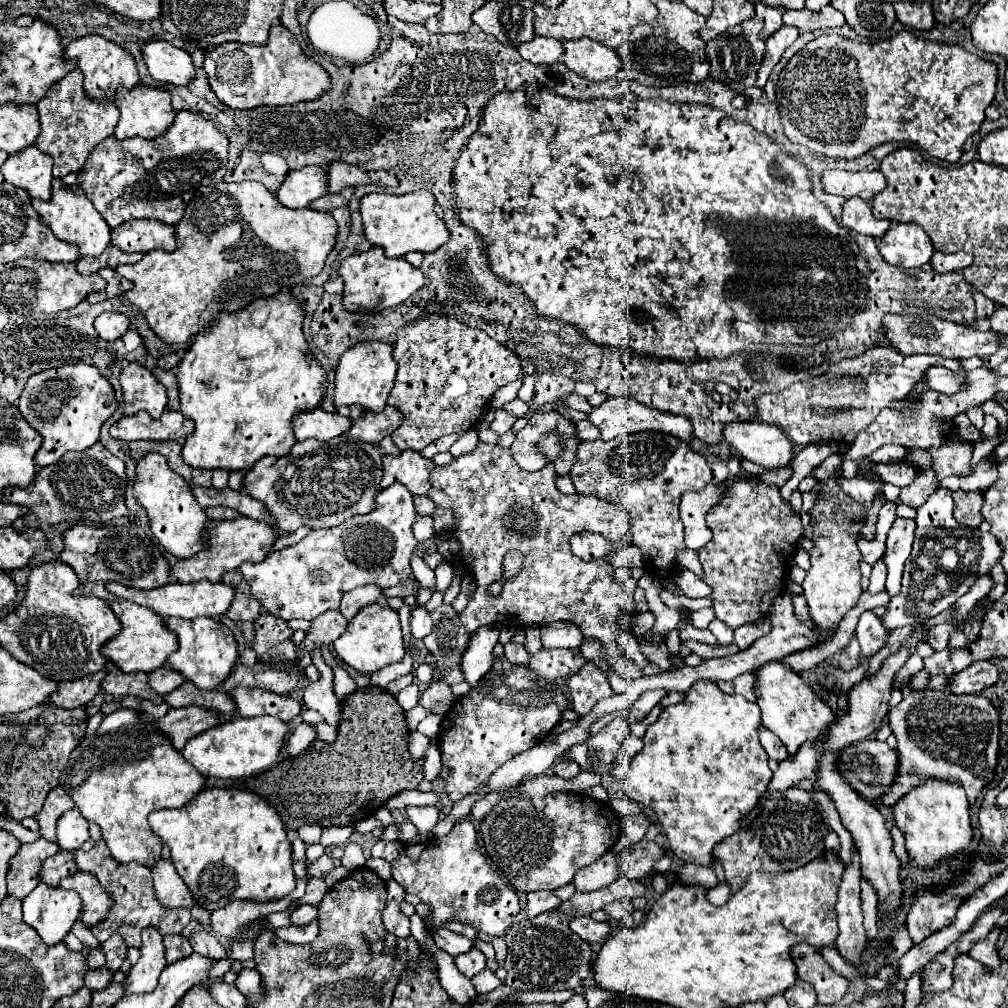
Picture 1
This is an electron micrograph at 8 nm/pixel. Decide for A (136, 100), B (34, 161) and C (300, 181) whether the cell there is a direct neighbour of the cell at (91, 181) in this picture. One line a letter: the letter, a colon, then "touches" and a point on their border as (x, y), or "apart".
A: touches (145, 138)
B: apart
C: apart

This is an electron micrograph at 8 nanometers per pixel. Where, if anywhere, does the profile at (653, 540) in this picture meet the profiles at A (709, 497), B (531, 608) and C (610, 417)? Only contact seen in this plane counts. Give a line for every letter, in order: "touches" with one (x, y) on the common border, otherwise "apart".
A: touches (679, 512)
B: touches (614, 506)
C: touches (646, 430)

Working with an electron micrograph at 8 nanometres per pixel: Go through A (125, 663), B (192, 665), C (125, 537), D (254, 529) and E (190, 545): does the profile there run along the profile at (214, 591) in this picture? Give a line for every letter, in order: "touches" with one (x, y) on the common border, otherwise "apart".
A: touches (143, 605)
B: touches (193, 618)
C: touches (131, 587)
D: touches (196, 581)
E: apart

